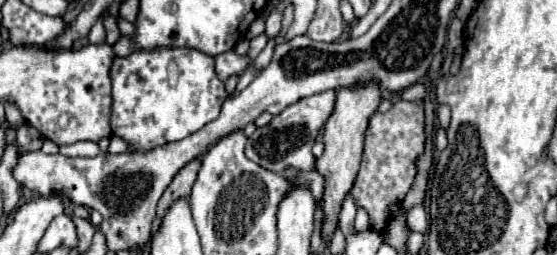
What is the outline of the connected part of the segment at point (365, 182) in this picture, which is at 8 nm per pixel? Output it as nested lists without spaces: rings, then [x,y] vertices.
[[[395,101],[387,113],[375,113],[369,121],[367,135],[365,135],[365,151],[361,169],[357,173],[357,179],[353,183],[353,197],[357,199],[357,205],[367,209],[371,219],[371,229],[385,231],[391,215],[389,205],[393,201],[403,201],[405,193],[409,191],[417,167],[415,159],[423,151],[425,145],[425,133],[423,133],[423,105],[413,101]]]

